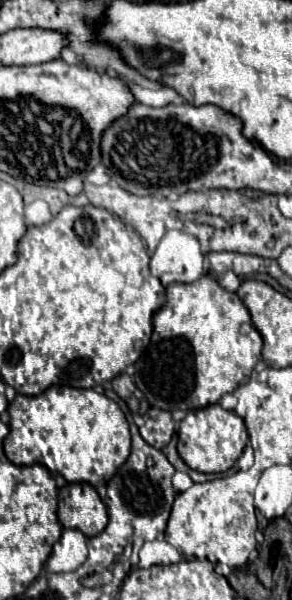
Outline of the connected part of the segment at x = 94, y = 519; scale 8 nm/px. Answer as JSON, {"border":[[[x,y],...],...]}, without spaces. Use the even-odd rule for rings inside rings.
{"border":[[[67,483],[59,489],[57,517],[65,529],[81,529],[85,537],[97,537],[107,525],[107,507],[87,483]]]}

